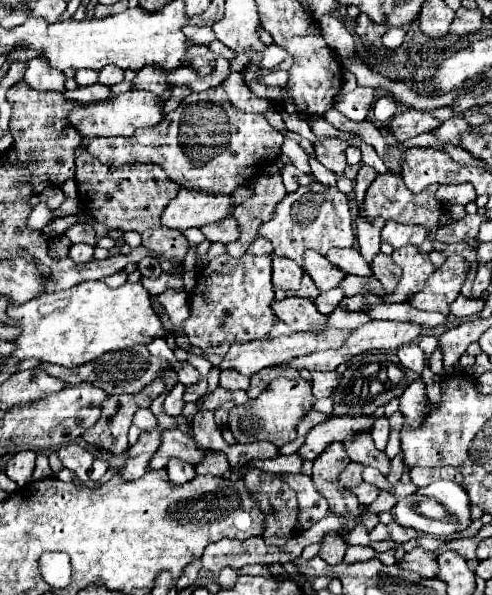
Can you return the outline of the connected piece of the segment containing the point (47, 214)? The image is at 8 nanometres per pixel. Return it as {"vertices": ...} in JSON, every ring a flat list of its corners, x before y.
{"vertices":[[38,202,32,208,32,214,28,216,28,226,34,226,34,230,42,230,46,224,50,224,54,220,54,210,48,208,44,202]]}

